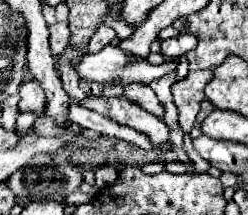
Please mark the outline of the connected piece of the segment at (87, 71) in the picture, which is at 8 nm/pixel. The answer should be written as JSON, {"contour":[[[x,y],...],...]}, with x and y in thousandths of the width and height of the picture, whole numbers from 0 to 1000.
{"contour":[[[427,209],[395,247],[347,247],[323,274],[290,284],[298,330],[339,377],[403,377],[403,386],[460,386],[484,377],[492,395],[516,386],[605,386],[685,330],[710,321],[702,284],[669,284],[653,302],[605,302],[589,274],[516,302],[508,247],[484,219]]]}

